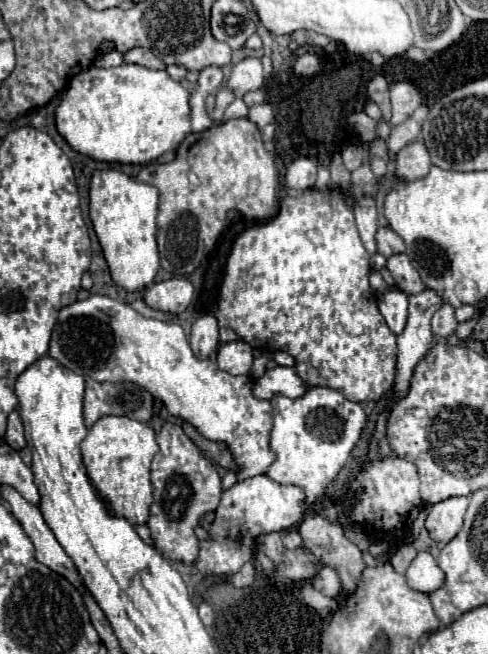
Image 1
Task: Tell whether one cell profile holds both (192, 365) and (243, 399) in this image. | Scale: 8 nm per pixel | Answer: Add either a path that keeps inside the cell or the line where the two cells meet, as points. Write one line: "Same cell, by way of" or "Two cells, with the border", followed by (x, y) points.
Same cell, by way of (196, 385), (232, 414), (242, 410)

